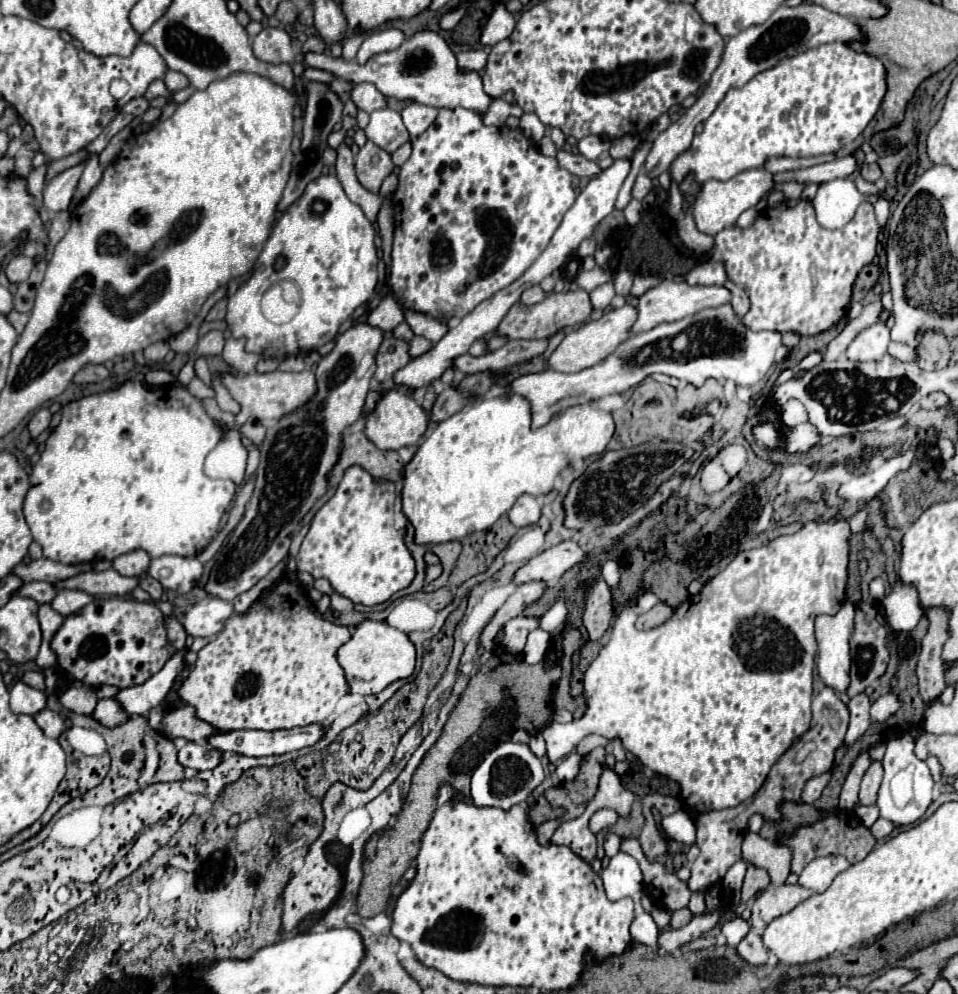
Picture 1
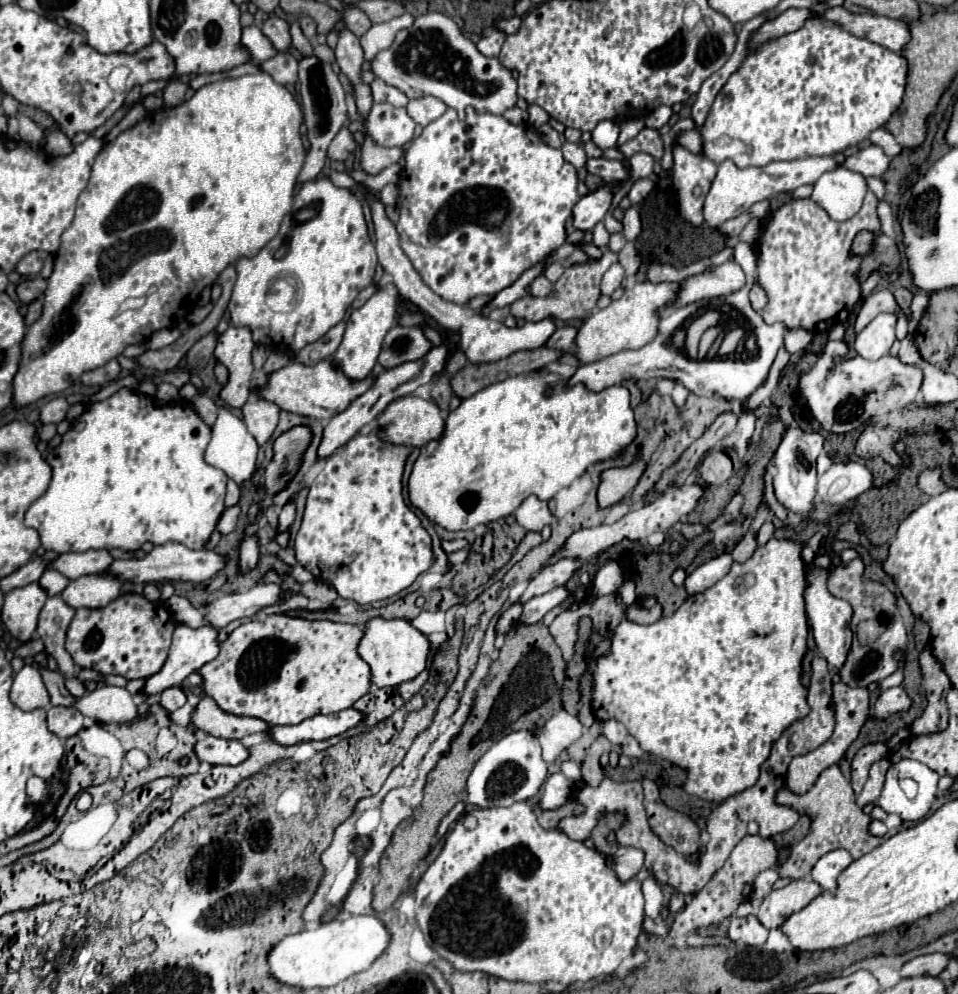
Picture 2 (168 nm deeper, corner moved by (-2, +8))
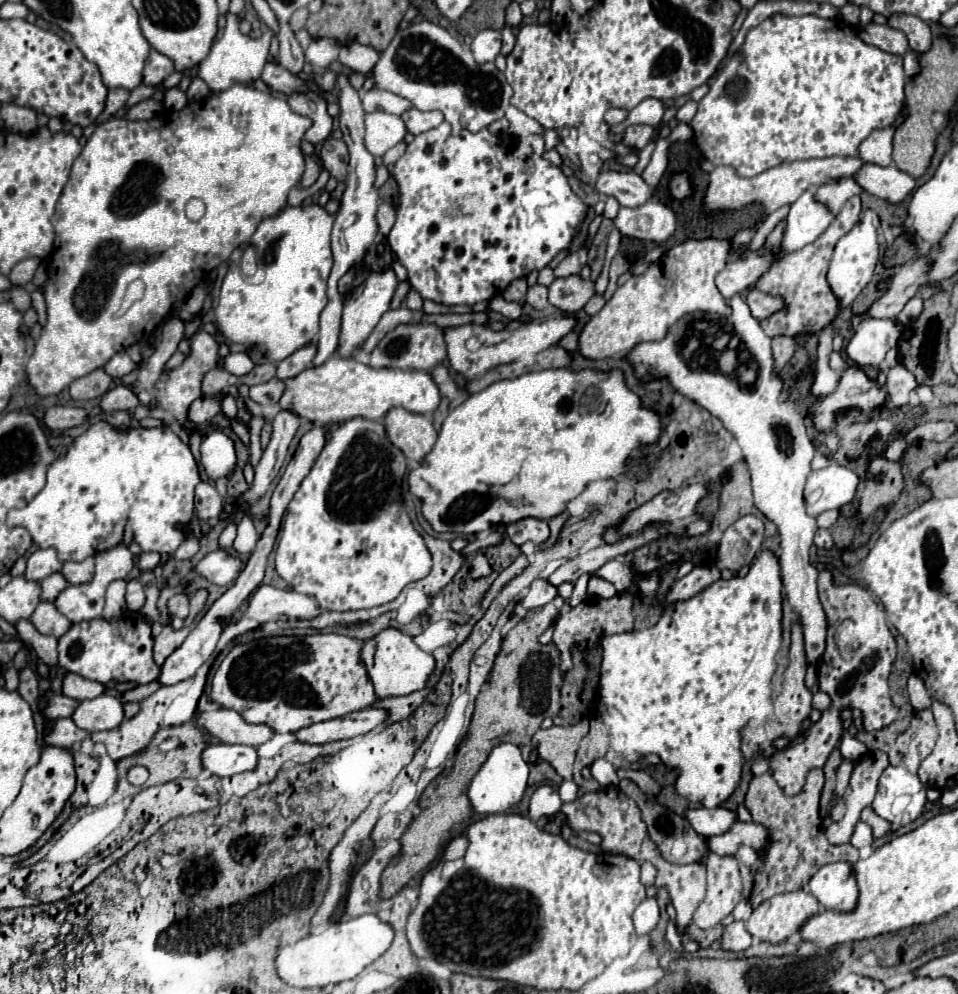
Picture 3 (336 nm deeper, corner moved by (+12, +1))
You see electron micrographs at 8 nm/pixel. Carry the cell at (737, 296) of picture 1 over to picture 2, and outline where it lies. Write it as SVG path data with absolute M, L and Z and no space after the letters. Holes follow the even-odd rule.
M754 283L754 287L752 287L752 291L750 291L750 301L752 301L752 307L760 313L764 307L766 307L766 303L768 303L768 295L766 295L766 291L758 285L758 283Z

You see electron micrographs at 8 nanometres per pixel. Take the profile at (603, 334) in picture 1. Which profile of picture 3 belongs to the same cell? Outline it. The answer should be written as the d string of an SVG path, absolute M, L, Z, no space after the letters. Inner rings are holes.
M686 240L672 246L658 262L654 262L642 276L632 276L622 284L604 308L590 318L578 338L578 352L590 360L610 358L632 350L640 342L662 340L672 324L684 314L702 310L728 316L728 302L714 286L714 276L726 266L730 242L728 240Z

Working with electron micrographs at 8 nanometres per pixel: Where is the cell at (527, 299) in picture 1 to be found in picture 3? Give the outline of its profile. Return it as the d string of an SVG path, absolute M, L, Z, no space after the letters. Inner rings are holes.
M536 284L536 286L532 286L532 288L528 288L528 294L526 294L526 302L532 306L532 308L536 308L536 310L542 310L542 308L546 308L548 306L548 288L546 286L540 286L540 284Z

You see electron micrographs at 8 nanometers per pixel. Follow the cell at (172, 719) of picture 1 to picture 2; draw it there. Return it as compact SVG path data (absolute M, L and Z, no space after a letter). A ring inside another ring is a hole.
M212 697L200 699L198 707L194 709L192 723L196 729L206 731L208 735L224 737L224 739L242 739L246 735L262 733L270 729L270 725L262 719L222 711Z

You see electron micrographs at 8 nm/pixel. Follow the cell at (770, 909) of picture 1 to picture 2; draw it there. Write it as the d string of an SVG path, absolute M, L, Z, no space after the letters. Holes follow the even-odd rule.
M812 879L792 881L790 885L772 891L758 909L758 919L768 929L778 929L796 911L804 909L814 897L822 893L822 887Z

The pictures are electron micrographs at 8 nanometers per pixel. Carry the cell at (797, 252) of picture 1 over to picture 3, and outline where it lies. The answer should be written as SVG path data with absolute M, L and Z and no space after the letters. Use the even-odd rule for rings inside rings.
M852 196L844 208L840 210L840 214L832 220L832 226L828 226L828 230L824 234L820 234L820 238L816 238L816 242L804 246L802 250L796 250L792 254L782 254L780 250L780 242L784 238L784 222L782 220L766 238L762 250L772 254L772 266L768 272L764 272L758 282L756 288L766 292L766 294L776 294L780 298L784 298L784 302L788 302L788 306L784 306L784 310L778 310L776 314L760 320L762 330L774 338L774 336L798 336L798 334L818 334L822 332L836 316L840 304L838 298L834 296L828 280L826 280L826 270L828 270L828 262L832 256L832 250L836 246L836 242L848 232L852 230L852 226L856 226L858 218L860 218L860 196Z

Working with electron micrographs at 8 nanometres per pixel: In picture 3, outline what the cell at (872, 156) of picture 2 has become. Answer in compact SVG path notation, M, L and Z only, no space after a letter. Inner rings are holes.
M864 164L864 170L854 178L866 192L884 198L888 202L904 200L912 188L916 186L914 178L902 172L896 166L878 166L878 164Z

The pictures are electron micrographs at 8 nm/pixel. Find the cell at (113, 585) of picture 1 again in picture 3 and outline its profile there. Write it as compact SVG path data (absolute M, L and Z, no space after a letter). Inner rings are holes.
M216 550L206 554L194 568L196 574L202 578L214 582L214 584L228 584L232 582L240 572L240 560L230 556L224 550Z

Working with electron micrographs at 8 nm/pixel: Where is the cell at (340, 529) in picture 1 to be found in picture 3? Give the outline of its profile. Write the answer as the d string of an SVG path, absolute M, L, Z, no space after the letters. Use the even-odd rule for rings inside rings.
M352 418L328 432L328 442L314 468L302 480L282 520L280 544L276 548L276 570L296 592L314 596L322 610L362 610L392 602L406 584L424 578L432 568L430 552L414 530L410 516L388 516L406 512L400 502L400 484L406 474L404 454L392 446L382 422Z

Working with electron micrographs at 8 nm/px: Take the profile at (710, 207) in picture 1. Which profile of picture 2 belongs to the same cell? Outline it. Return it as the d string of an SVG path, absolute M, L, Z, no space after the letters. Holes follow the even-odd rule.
M834 153L828 157L808 157L808 159L794 159L794 161L772 161L766 167L746 167L740 169L732 161L724 161L718 167L718 175L710 187L710 193L704 203L704 221L710 227L720 227L724 221L748 211L754 203L770 199L776 193L784 191L794 191L800 185L814 185L816 179L840 167L844 163L846 155L844 153Z

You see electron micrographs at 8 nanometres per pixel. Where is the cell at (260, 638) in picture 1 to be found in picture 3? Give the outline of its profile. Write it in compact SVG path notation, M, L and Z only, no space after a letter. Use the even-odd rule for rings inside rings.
M318 632L312 636L302 636L298 640L294 636L272 636L246 644L236 644L226 654L212 678L210 702L220 704L222 708L236 710L248 724L272 726L274 734L296 732L314 722L332 720L348 712L368 708L376 702L376 694L366 668L360 662L360 648L362 642L334 632Z

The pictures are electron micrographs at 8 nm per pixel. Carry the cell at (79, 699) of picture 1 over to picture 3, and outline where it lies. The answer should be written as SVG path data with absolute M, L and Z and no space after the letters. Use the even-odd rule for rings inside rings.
M40 602L30 622L40 634L48 634L54 638L60 638L72 626L72 622L68 622L68 618L64 618L64 614L60 614L50 602Z

